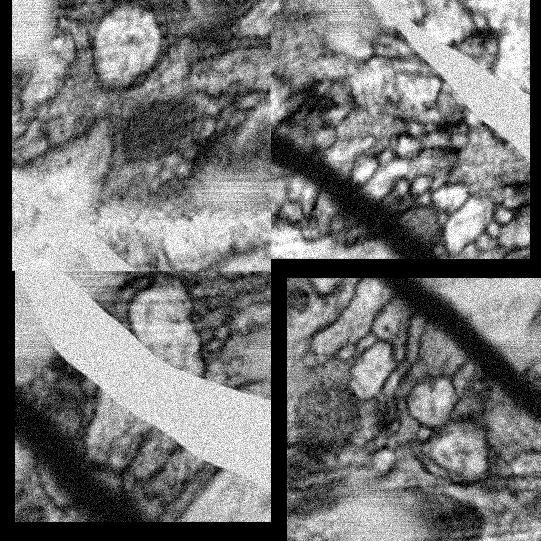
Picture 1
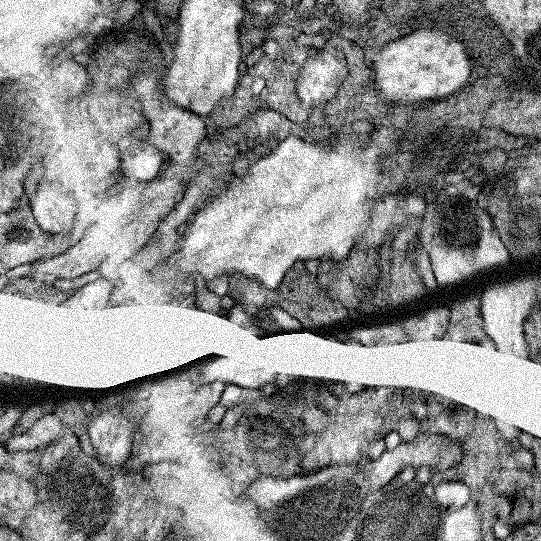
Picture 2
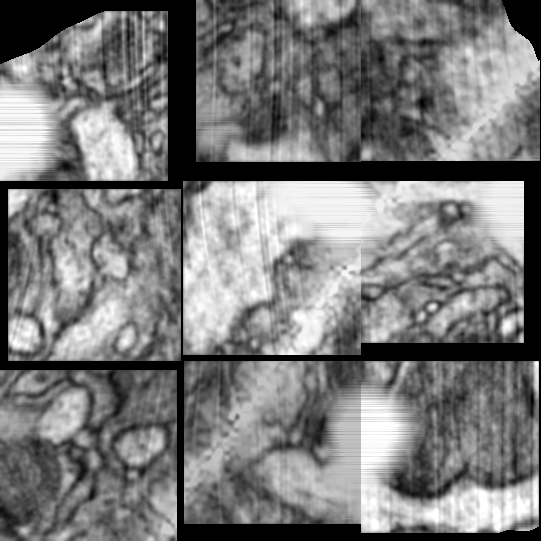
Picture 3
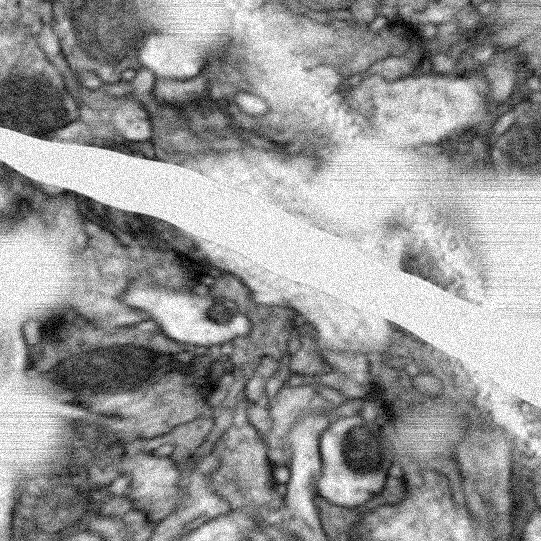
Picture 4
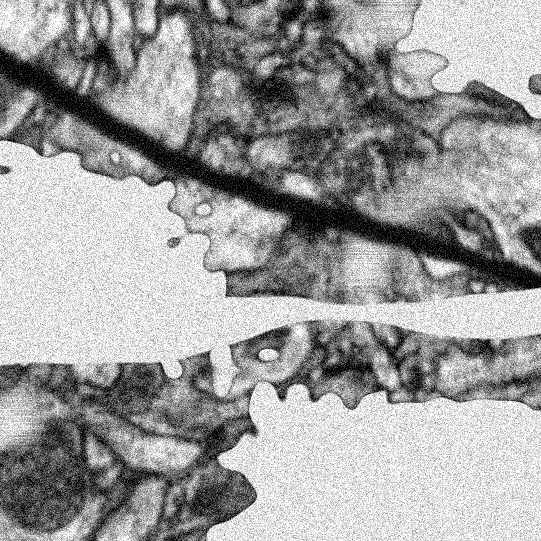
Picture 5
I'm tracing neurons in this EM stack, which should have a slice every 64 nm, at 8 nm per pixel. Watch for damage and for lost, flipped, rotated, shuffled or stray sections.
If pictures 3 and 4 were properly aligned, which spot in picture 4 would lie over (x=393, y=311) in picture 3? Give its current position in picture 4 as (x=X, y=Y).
(x=174, y=417)

